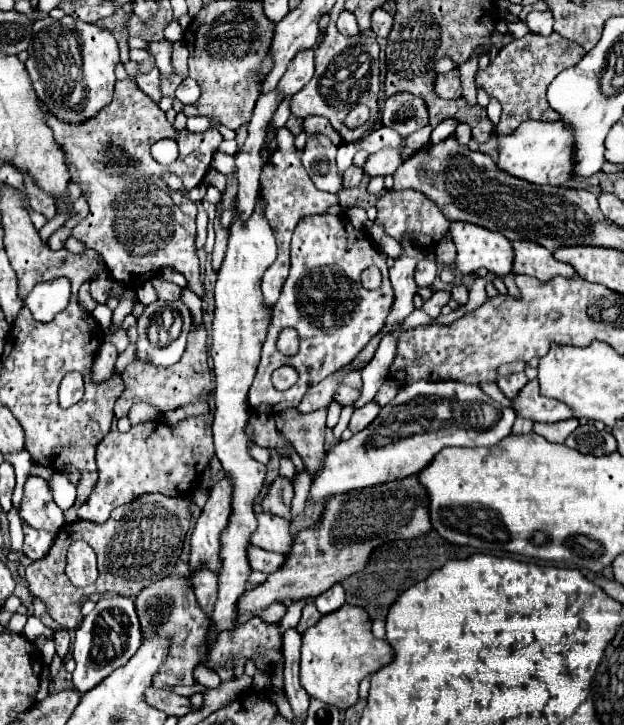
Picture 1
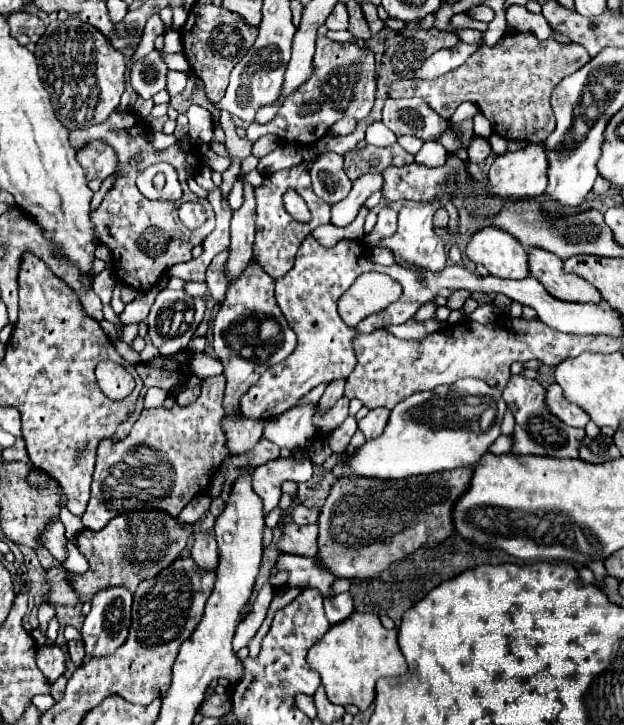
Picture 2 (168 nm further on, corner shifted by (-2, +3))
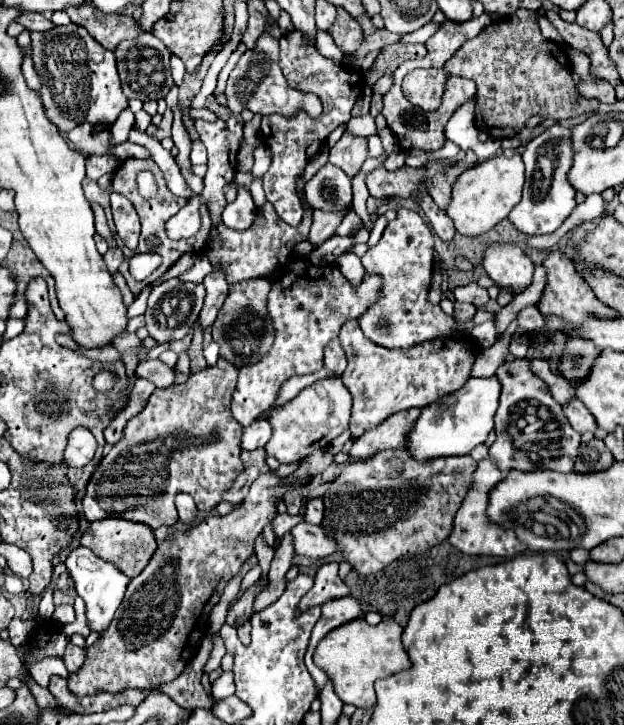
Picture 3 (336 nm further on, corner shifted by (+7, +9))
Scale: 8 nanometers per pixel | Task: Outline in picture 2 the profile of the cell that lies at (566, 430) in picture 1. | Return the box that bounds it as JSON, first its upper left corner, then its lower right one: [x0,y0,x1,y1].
[503,375,585,457]

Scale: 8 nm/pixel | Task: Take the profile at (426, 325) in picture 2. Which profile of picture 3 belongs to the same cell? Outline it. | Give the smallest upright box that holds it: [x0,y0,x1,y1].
[358,209,458,349]

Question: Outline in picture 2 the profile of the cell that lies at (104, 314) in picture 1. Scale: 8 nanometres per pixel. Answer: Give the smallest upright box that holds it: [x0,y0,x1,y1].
[119,289,155,325]

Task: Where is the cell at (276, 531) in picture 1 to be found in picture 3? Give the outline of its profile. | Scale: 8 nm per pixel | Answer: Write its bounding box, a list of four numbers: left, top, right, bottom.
[292,523,336,559]

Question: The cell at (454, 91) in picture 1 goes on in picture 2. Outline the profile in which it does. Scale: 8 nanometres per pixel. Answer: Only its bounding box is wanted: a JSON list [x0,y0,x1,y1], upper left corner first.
[389,33,589,141]

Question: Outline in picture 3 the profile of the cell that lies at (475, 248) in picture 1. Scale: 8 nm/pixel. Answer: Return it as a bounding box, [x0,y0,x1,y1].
[482,243,534,293]

